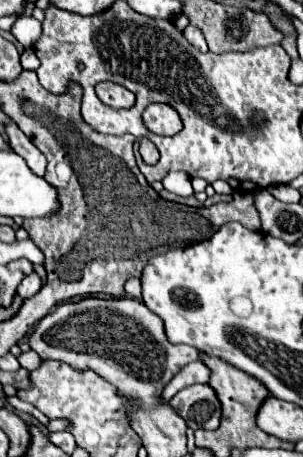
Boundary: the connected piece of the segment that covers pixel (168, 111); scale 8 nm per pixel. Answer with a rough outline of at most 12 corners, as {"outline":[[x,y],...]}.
{"outline":[[164,103],[148,105],[142,119],[154,133],[176,135],[178,111]]}

